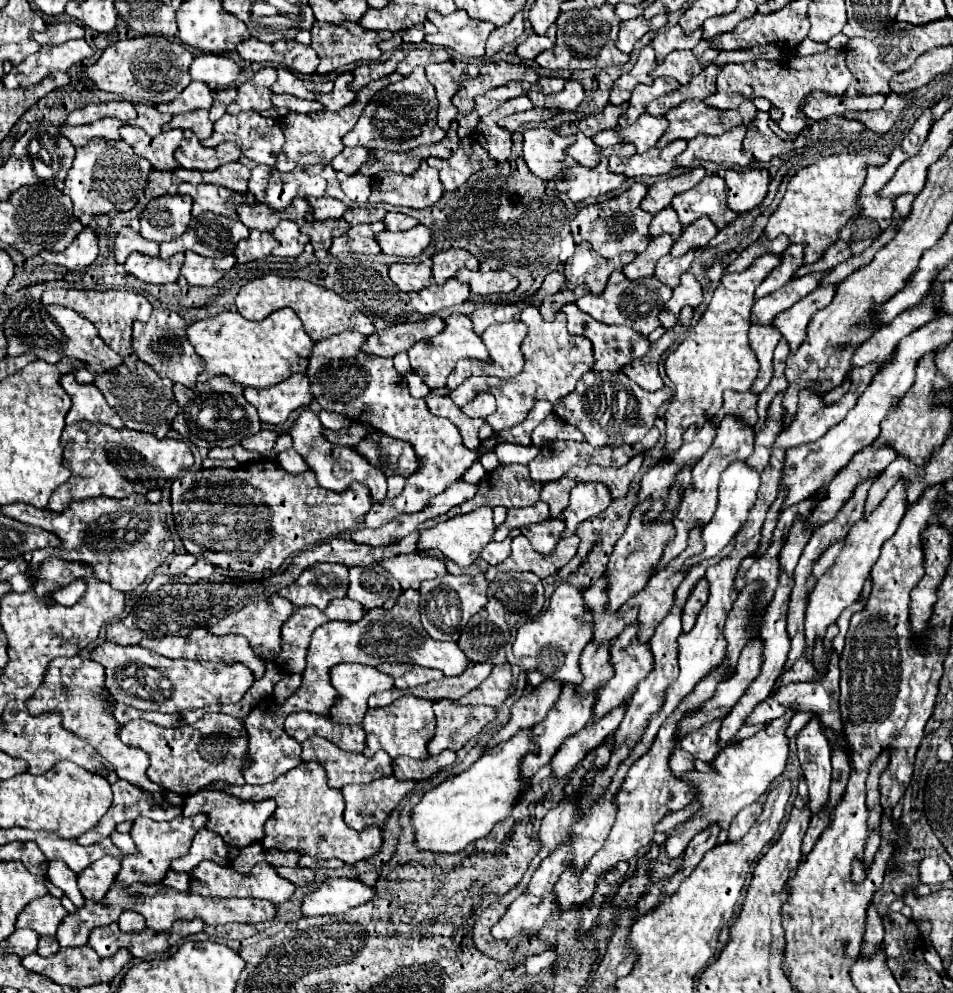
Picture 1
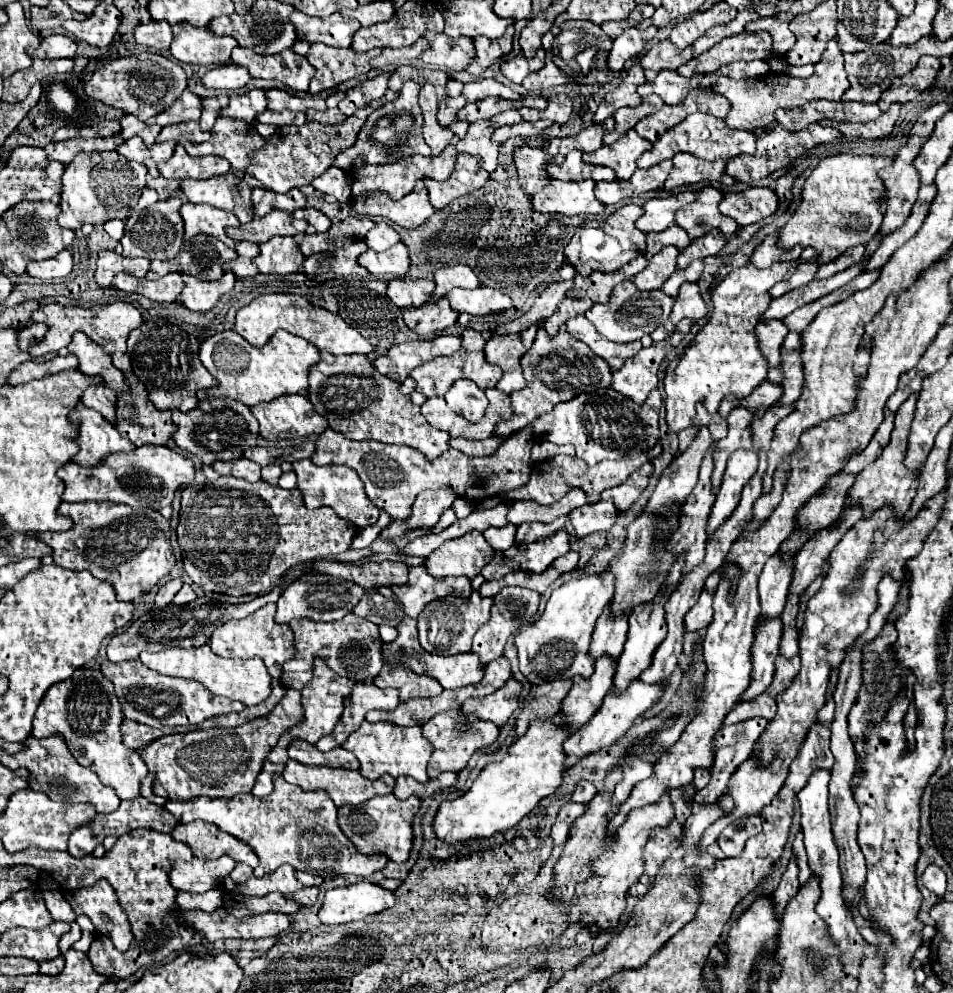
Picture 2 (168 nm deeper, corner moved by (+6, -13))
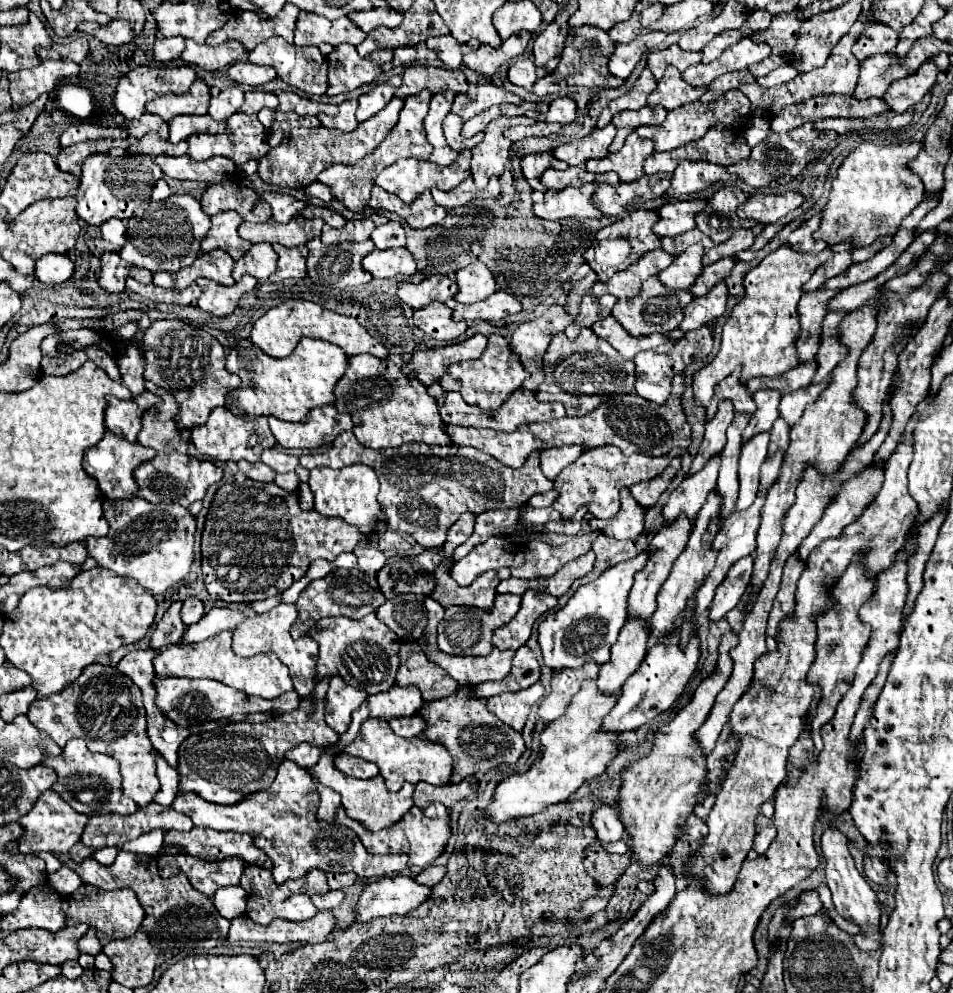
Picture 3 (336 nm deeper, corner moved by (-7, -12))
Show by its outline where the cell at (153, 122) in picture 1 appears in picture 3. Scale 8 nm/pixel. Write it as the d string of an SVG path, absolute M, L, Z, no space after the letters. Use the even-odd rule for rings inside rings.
M143 114L141 118L137 118L137 120L133 120L133 122L127 122L125 128L127 128L129 136L133 134L135 138L139 138L141 134L145 134L145 132L149 132L149 130L159 132L159 136L161 136L163 140L169 138L169 126L167 126L167 122L161 120L161 118L155 116L155 114Z

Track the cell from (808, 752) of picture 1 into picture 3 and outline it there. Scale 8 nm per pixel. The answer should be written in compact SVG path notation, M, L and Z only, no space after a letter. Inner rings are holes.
M825 830L823 838L821 838L821 848L823 848L823 854L825 854L825 860L827 860L827 868L825 868L825 874L827 874L827 886L829 890L833 892L833 904L835 904L835 910L855 922L863 934L855 936L855 944L869 952L869 950L875 950L881 946L881 934L879 934L879 916L881 916L881 908L879 908L879 898L875 894L875 890L865 882L865 878L861 876L861 872L855 868L855 862L849 854L849 844L847 844L847 836L841 834L839 830Z

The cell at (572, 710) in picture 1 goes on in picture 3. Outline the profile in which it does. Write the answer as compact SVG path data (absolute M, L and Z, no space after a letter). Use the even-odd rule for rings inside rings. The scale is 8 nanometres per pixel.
M633 616L621 628L619 640L611 648L611 660L601 666L597 676L599 692L603 694L619 694L619 688L625 680L639 668L647 654L647 644L651 638L649 620L641 620Z

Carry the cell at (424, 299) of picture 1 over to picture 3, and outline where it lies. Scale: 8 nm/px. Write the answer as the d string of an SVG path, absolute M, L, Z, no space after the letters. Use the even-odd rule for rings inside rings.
M439 302L427 304L425 308L415 310L413 320L415 320L415 326L421 328L425 334L445 342L453 342L467 330L467 324L451 320L451 308Z

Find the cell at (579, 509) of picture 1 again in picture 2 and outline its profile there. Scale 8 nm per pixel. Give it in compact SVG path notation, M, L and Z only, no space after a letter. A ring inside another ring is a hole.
M612 499L598 501L592 505L582 505L568 513L568 521L572 523L576 537L586 537L596 531L608 531L616 521L618 509L614 507Z

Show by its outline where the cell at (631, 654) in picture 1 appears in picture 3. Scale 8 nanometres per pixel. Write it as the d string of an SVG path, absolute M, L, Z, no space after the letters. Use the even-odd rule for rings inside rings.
M715 488L707 496L707 502L703 504L703 508L699 510L699 516L695 518L695 526L693 526L693 532L691 532L691 538L687 542L685 552L675 560L669 578L665 580L665 584L661 586L661 590L657 594L657 610L651 616L651 634L653 634L653 638L665 636L673 628L673 622L675 622L677 614L685 608L689 598L695 596L695 590L699 588L699 584L703 582L707 572L713 568L715 558L717 558L717 552L713 550L713 538L717 536L719 526L721 526L721 500L719 500L717 488Z

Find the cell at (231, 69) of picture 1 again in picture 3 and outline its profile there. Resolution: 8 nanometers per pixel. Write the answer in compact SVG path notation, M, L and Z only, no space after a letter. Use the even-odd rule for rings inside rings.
M235 62L229 68L229 78L241 86L261 86L265 82L271 82L277 78L275 68L271 66L257 66L251 62Z

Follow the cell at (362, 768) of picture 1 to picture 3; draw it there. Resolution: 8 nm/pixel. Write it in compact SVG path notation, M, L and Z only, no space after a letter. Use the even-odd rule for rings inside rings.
M329 750L321 754L319 762L309 770L309 774L313 774L323 786L331 786L333 790L337 790L341 794L341 802L343 802L347 814L353 820L361 822L371 832L379 832L383 828L397 824L413 806L413 786L411 784L405 784L399 792L389 792L385 788L383 776L375 776L371 780L353 780L349 776L343 776L333 766L333 752L329 752Z

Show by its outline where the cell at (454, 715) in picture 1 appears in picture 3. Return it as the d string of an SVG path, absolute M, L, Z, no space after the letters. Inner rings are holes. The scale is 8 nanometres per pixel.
M463 686L455 696L443 700L425 702L419 712L425 720L423 736L431 742L443 744L453 756L453 782L459 784L463 778L473 774L485 774L499 764L515 764L525 752L525 742L519 732L503 724L487 710L487 700L475 696L475 686Z

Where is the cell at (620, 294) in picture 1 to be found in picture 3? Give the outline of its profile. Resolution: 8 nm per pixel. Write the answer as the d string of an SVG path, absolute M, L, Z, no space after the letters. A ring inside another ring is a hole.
M651 276L643 282L641 294L629 300L619 300L613 308L613 316L631 336L647 336L653 332L671 332L677 330L683 320L685 306L693 300L693 294L687 290L671 290L659 282L657 276Z

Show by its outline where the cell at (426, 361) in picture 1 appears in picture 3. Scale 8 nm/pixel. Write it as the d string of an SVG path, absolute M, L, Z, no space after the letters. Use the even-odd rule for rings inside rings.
M491 334L487 352L483 352L479 360L467 360L463 364L453 364L447 370L447 376L443 376L439 384L443 386L445 392L451 392L451 390L459 392L463 400L471 406L479 406L481 410L497 410L509 398L509 394L513 394L515 390L523 386L527 376L529 374L525 372L519 356L511 350L509 340L505 336Z

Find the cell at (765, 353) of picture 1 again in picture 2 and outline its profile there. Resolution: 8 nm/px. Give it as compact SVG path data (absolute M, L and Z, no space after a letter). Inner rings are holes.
M782 321L758 323L756 331L754 331L756 341L758 341L758 349L768 361L766 381L770 381L770 383L782 381L782 371L778 369L778 349L780 349L786 333L788 333L788 329L786 329L786 325L782 325Z

